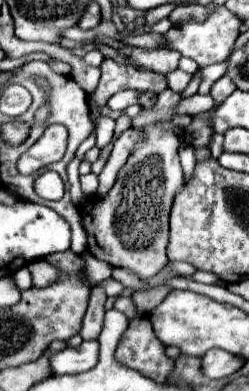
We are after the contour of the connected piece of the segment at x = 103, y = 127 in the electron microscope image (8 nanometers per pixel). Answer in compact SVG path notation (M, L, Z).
M103 115L97 120L96 146L99 149L104 148L111 142L114 135L115 124L115 120Z

